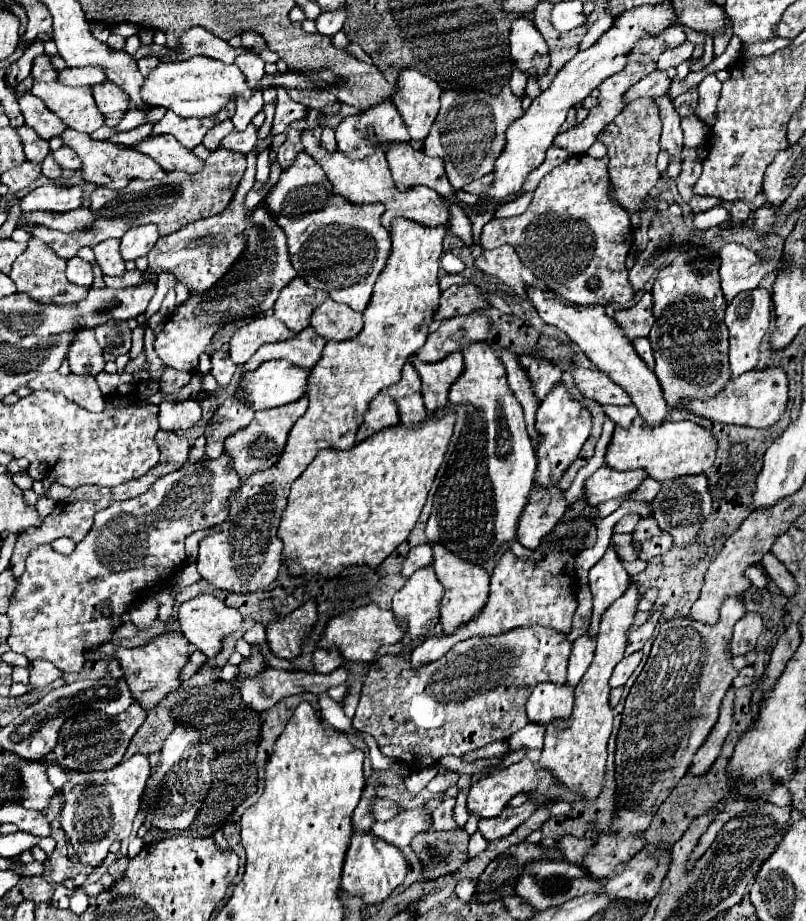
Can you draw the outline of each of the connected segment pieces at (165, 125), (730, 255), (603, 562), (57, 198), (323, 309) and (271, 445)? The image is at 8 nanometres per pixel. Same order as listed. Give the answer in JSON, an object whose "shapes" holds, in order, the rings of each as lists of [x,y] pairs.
{"shapes":[[[[228,102],[228,106],[220,110],[220,114],[214,114],[212,118],[182,118],[178,114],[172,114],[172,110],[168,110],[164,118],[154,124],[152,134],[172,134],[184,148],[192,150],[202,142],[206,130],[210,130],[222,120],[228,120],[232,114],[234,114],[232,102]]],[[[736,242],[718,248],[712,254],[712,260],[718,260],[720,286],[726,302],[732,302],[732,298],[744,290],[756,288],[760,278],[772,270],[772,264],[768,264],[760,254]]],[[[610,544],[604,556],[590,568],[588,572],[588,582],[590,582],[590,592],[594,600],[592,608],[592,624],[590,624],[590,634],[598,634],[598,622],[604,610],[624,594],[628,586],[628,572],[624,570],[620,558],[616,558],[616,550]]],[[[50,182],[46,186],[40,186],[36,190],[30,190],[22,198],[16,200],[16,206],[20,210],[48,210],[48,212],[68,212],[80,206],[82,200],[82,188],[72,186],[66,188],[60,182]]],[[[328,298],[312,312],[310,324],[326,340],[348,340],[362,330],[362,316]]],[[[304,396],[296,402],[290,402],[288,406],[276,406],[276,410],[260,410],[244,430],[236,430],[236,434],[230,434],[226,438],[226,450],[232,456],[234,470],[240,474],[240,478],[250,476],[254,470],[270,468],[278,462],[278,456],[284,450],[290,428],[306,412],[306,408],[308,408],[308,398]]]]}

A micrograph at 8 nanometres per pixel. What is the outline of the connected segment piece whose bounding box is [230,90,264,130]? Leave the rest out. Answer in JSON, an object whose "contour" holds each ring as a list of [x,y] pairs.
{"contour":[[[258,90],[256,94],[252,94],[252,98],[248,98],[248,102],[240,102],[240,98],[236,98],[236,114],[230,118],[236,130],[244,130],[250,120],[262,110],[264,100],[262,100],[262,90]]]}

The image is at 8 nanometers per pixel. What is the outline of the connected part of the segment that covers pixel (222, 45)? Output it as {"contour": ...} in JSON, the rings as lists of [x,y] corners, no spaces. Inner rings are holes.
{"contour":[[[192,28],[180,38],[180,44],[176,48],[168,48],[168,58],[162,58],[162,60],[170,62],[170,60],[186,60],[192,56],[208,56],[224,64],[232,64],[234,58],[244,52],[256,52],[256,50],[248,50],[244,46],[232,48],[226,40],[210,34],[208,30]]]}

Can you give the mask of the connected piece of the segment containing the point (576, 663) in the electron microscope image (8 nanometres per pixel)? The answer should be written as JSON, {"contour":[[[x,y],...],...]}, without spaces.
{"contour":[[[584,632],[582,636],[578,636],[572,642],[572,654],[570,654],[570,666],[568,666],[568,684],[576,686],[580,682],[582,674],[586,672],[586,666],[592,662],[594,642],[596,642],[596,638],[592,638],[588,632]]]}

